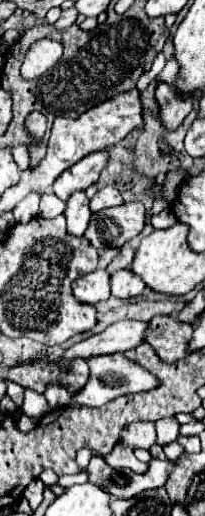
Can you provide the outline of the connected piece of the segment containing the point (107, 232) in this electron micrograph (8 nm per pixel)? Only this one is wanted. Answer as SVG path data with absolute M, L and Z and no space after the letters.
M123 203L91 215L85 237L95 249L123 247L145 227L143 203Z

